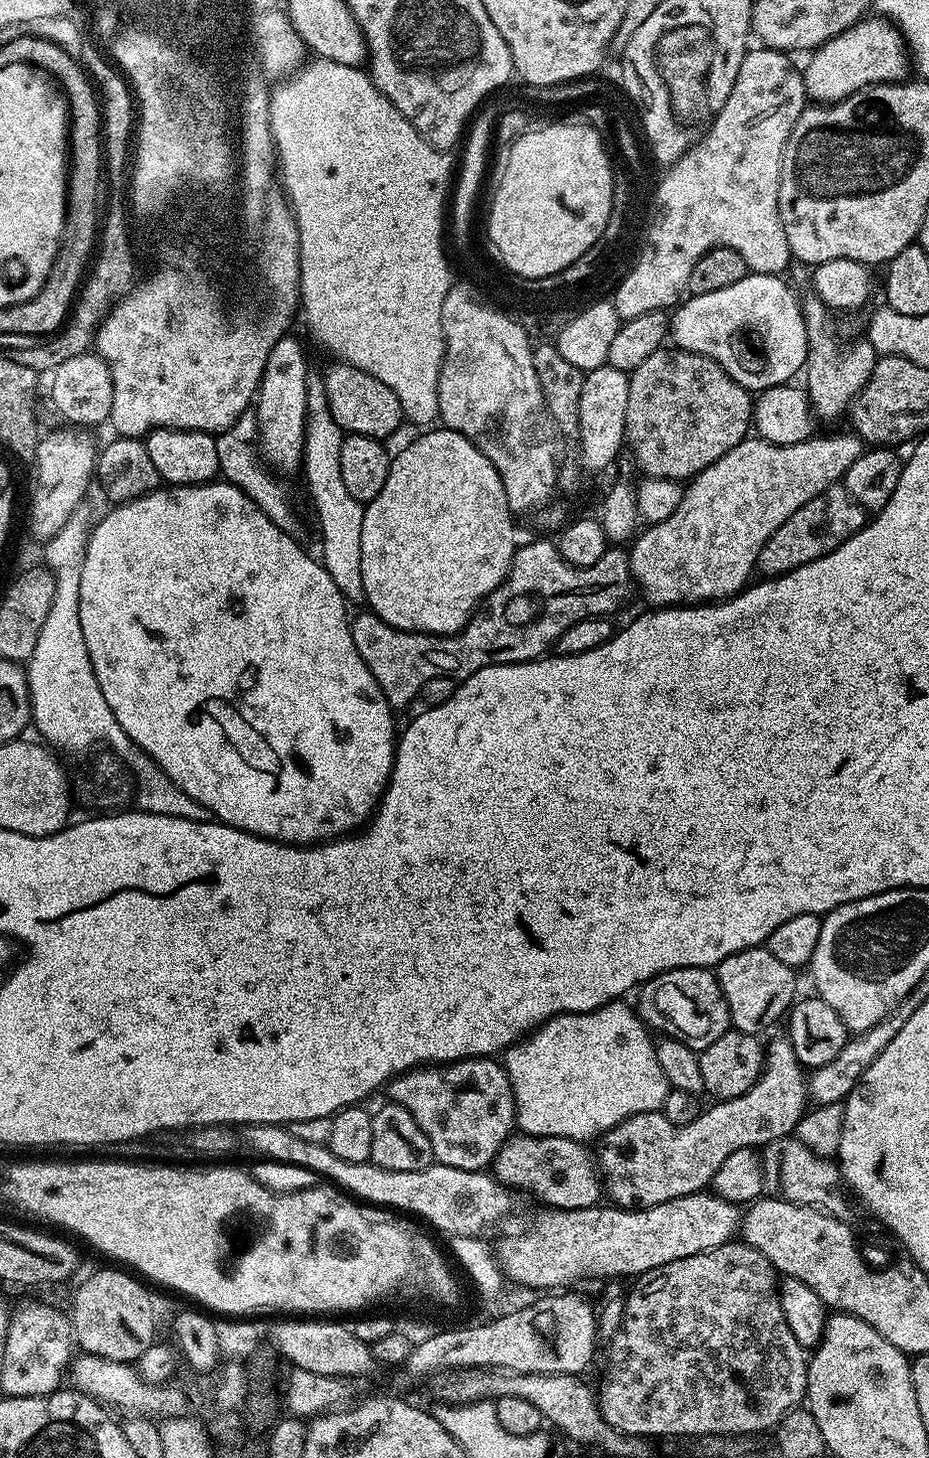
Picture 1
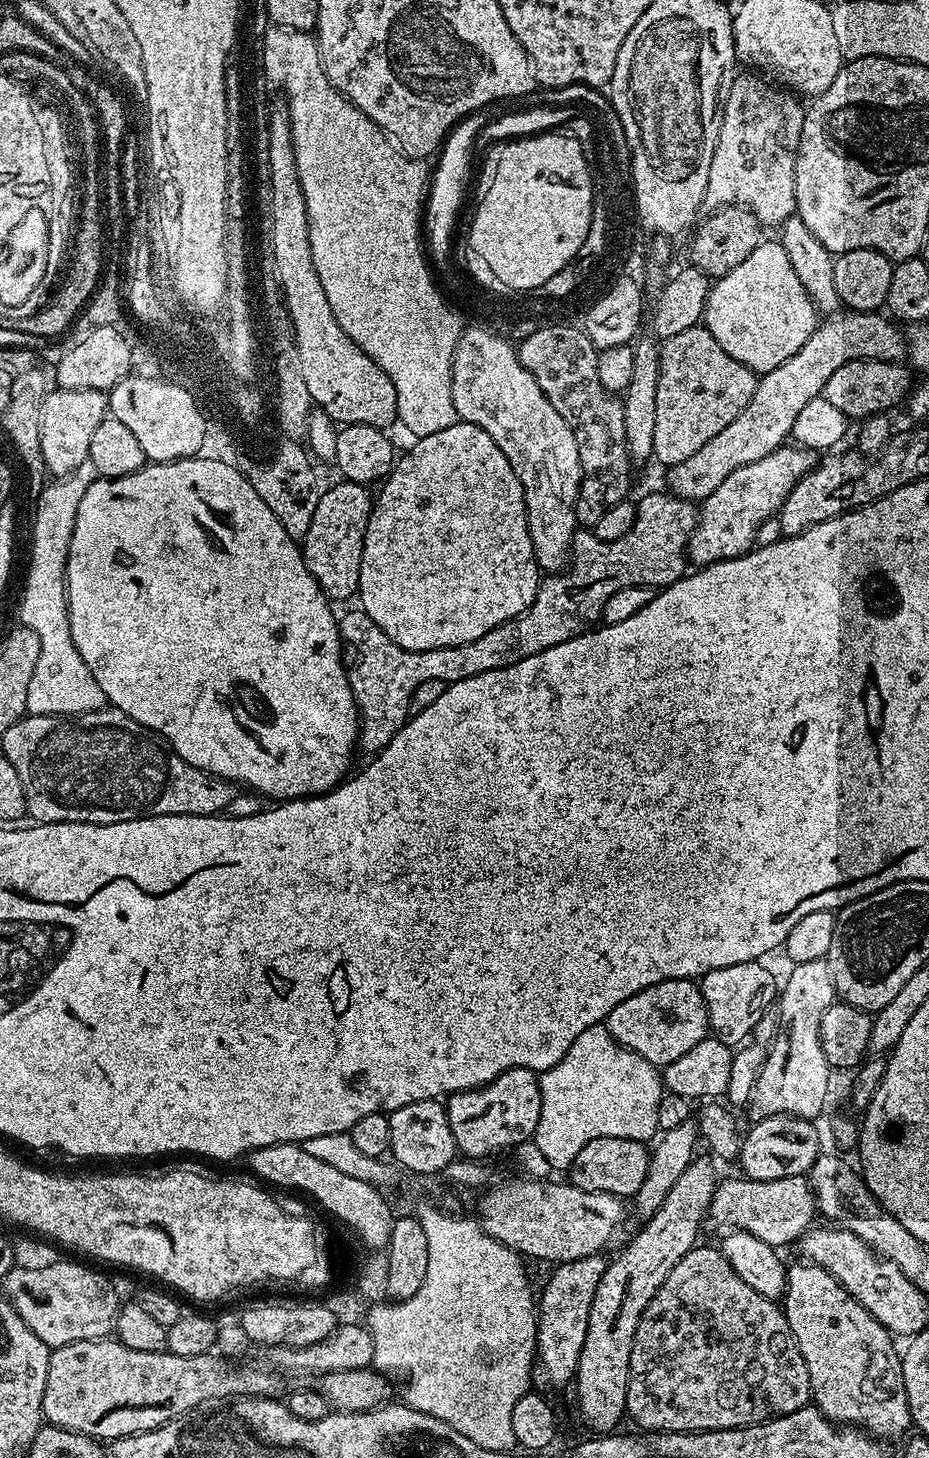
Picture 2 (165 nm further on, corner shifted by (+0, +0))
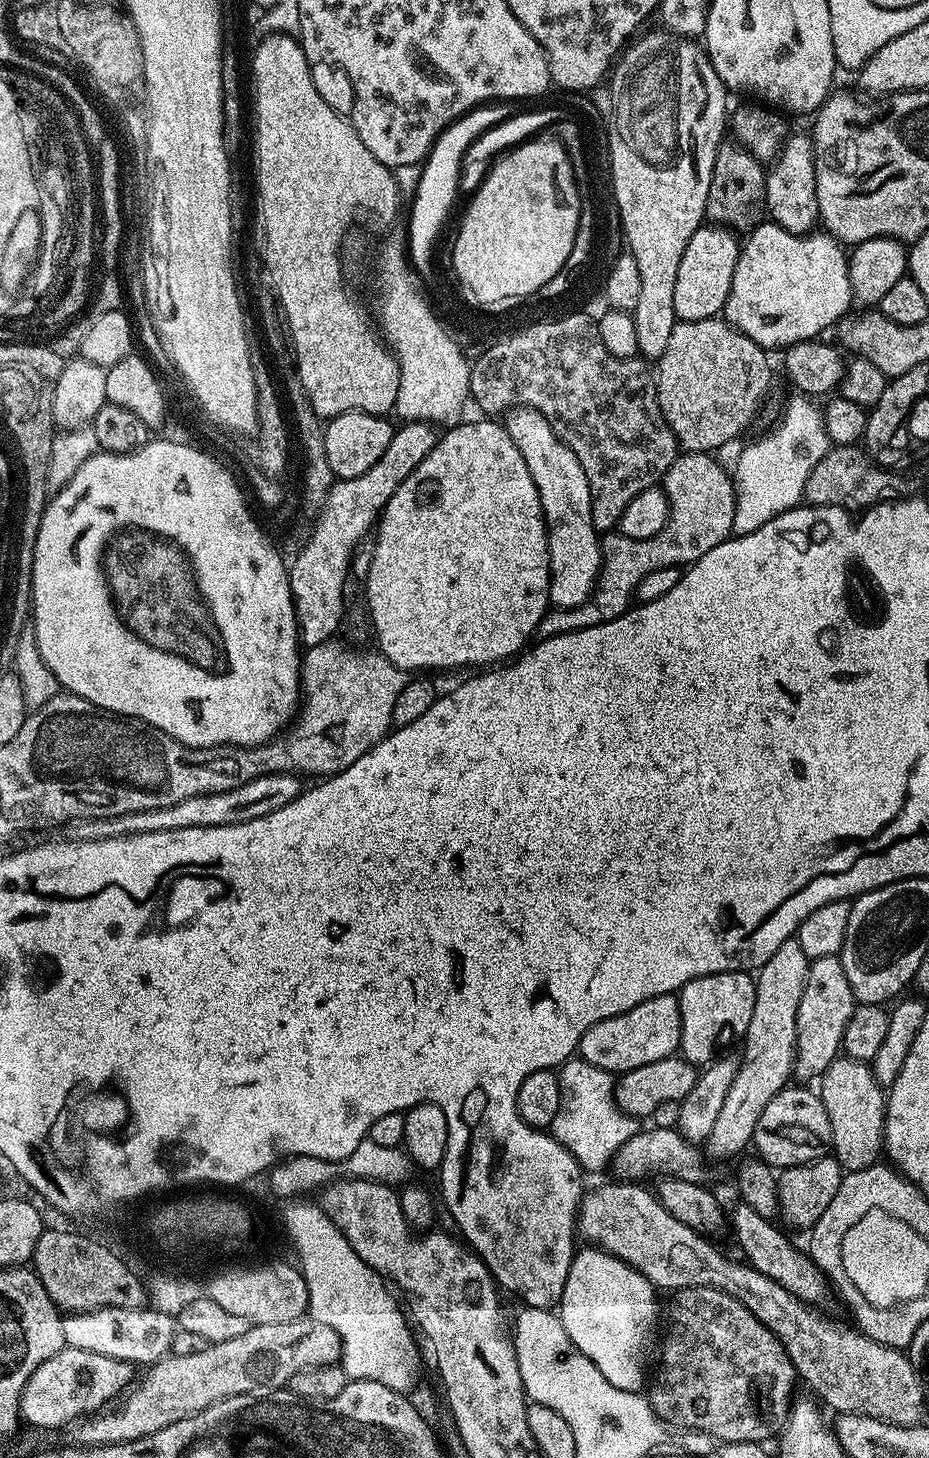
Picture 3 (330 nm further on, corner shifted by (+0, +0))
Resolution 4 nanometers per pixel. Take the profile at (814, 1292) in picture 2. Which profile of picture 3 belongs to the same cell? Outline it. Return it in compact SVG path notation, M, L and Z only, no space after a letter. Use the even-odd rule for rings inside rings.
M742 1202L737 1203L737 1208L730 1212L730 1228L732 1224L732 1232L736 1235L736 1244L744 1251L743 1259L762 1274L774 1278L774 1282L778 1282L786 1290L790 1290L790 1294L794 1294L804 1303L820 1306L820 1303L827 1298L828 1292L830 1296L828 1277L814 1263L807 1251L799 1252L788 1241L783 1227L775 1228L772 1223L773 1221L769 1217L758 1214L758 1210L750 1210L750 1206L746 1206Z

